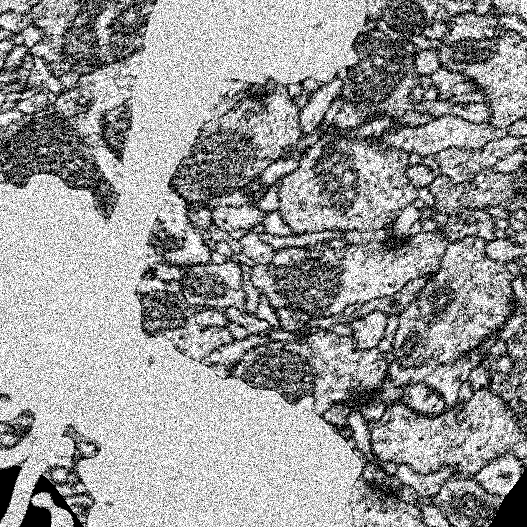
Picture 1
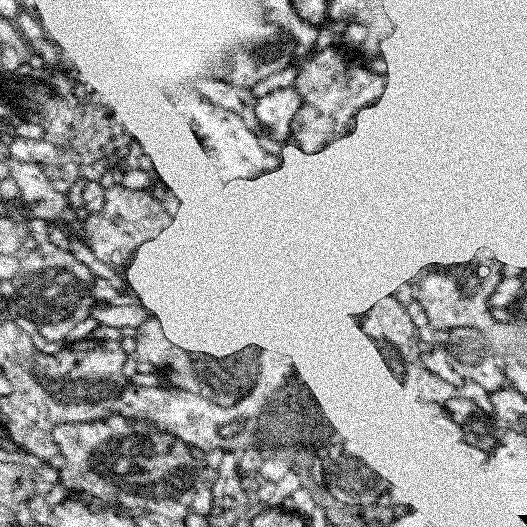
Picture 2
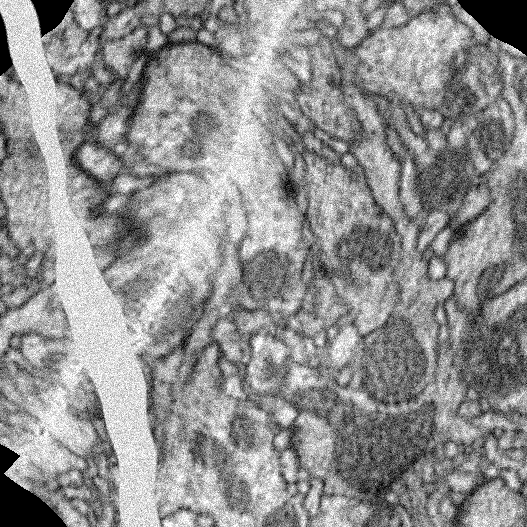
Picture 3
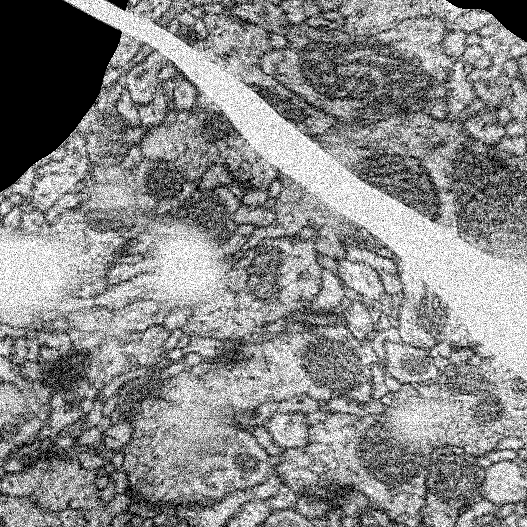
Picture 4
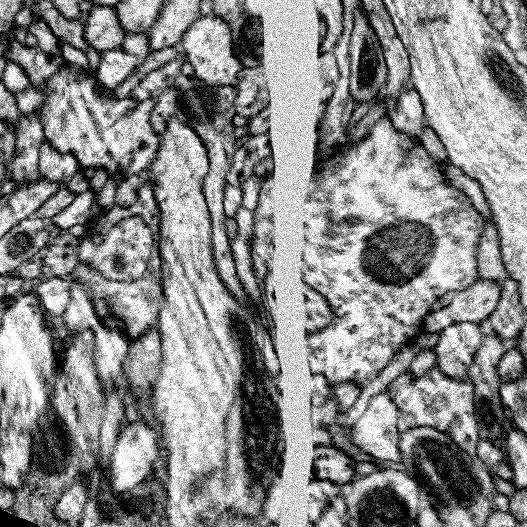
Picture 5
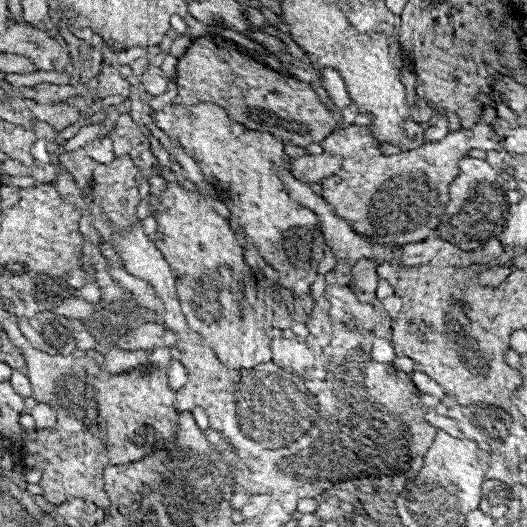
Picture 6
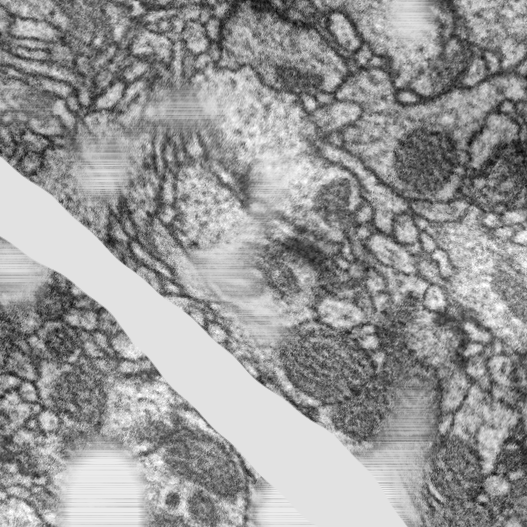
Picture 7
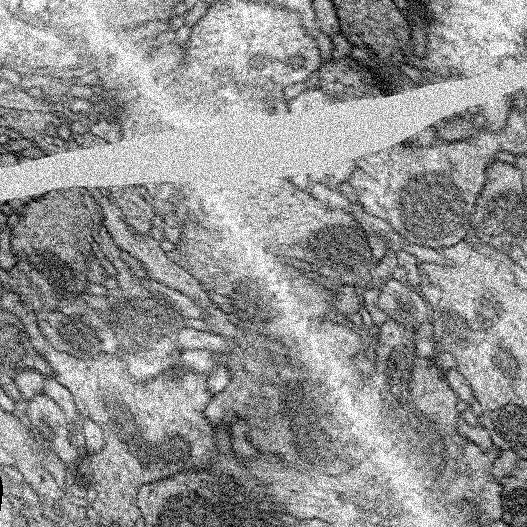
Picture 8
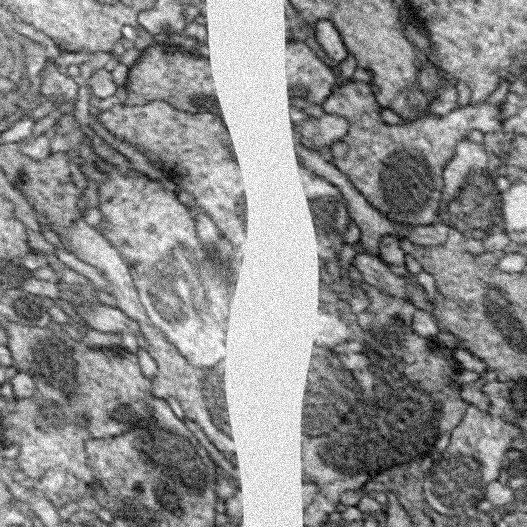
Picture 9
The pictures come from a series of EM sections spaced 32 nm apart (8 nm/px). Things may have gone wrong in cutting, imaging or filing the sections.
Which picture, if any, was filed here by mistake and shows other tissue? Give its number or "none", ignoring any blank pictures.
5

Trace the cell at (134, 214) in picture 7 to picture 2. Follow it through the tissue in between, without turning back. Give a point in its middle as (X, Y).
(62, 166)

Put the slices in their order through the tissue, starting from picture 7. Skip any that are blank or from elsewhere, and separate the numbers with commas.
7, 9, 6, 3, 8, 4, 1, 2

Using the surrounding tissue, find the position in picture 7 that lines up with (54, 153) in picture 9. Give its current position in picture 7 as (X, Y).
(144, 125)

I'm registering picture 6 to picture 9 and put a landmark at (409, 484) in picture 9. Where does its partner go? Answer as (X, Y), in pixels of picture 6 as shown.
(378, 496)

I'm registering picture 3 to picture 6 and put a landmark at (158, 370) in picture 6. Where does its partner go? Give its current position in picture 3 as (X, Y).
(448, 247)

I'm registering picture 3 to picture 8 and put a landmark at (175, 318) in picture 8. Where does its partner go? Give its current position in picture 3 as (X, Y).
(428, 202)

